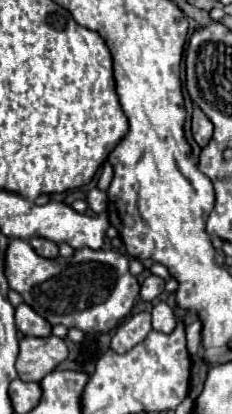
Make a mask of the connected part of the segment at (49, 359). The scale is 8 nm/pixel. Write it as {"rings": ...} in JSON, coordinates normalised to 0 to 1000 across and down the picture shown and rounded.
{"rings":[[[103,814],[86,824],[86,853],[69,896],[95,920],[172,920],[233,896],[293,862],[293,838],[267,814]]]}

